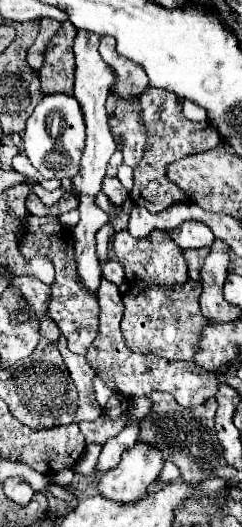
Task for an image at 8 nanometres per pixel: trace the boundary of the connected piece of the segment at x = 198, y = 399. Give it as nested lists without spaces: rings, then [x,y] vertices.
[[[103,279],[97,299],[101,307],[99,333],[85,357],[109,389],[127,397],[143,397],[153,391],[165,391],[171,393],[177,399],[177,403],[183,407],[197,407],[199,403],[207,401],[217,393],[219,381],[215,379],[215,373],[197,367],[195,361],[167,361],[159,359],[157,355],[135,355],[133,351],[127,351],[119,327],[123,319],[123,299],[115,283]]]

